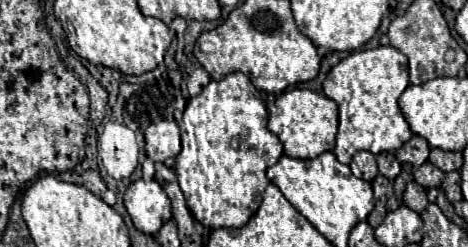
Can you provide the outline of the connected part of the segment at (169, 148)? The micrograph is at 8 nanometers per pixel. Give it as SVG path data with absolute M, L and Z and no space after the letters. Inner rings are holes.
M161 120L145 130L145 152L153 162L165 162L181 152L179 126L175 120Z

